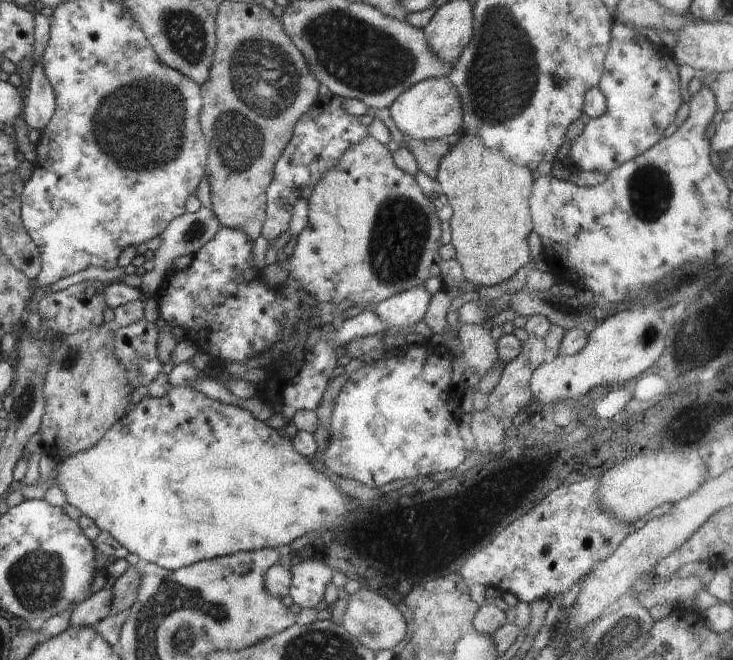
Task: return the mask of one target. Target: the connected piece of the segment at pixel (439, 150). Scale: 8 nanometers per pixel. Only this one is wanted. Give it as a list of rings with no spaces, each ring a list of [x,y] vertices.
[[[406,136],[403,139],[414,155],[419,170],[432,180],[436,179],[441,158],[451,149],[448,142],[443,139],[420,140]]]

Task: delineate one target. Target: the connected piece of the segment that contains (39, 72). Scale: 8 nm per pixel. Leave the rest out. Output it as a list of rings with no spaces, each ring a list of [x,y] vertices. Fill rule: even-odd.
[[[44,54],[34,62],[29,81],[25,83],[28,93],[24,104],[24,118],[29,128],[37,128],[41,131],[46,128],[56,110],[55,92],[44,74],[42,58]]]

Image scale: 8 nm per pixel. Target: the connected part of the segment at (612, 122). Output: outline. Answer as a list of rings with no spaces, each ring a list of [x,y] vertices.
[[[614,20],[612,38],[605,56],[604,68],[598,88],[606,97],[606,112],[595,119],[589,119],[583,133],[572,141],[568,155],[563,159],[566,166],[582,168],[608,174],[626,161],[641,155],[652,148],[664,136],[664,130],[674,122],[676,112],[682,106],[678,62],[674,60],[673,50],[666,44],[656,46],[638,31]]]

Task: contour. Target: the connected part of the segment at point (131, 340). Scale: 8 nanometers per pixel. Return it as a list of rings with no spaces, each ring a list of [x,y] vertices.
[[[142,319],[127,327],[114,327],[115,353],[125,366],[132,388],[148,386],[164,364],[159,361],[156,323]]]

